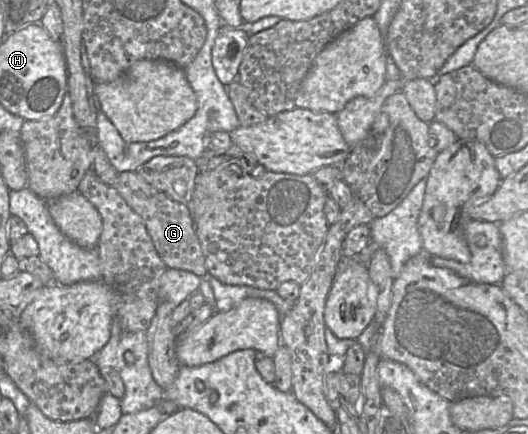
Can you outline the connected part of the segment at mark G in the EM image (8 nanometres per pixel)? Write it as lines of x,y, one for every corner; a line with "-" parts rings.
136,171
118,173
112,187
118,191
130,208
142,218
155,249
167,268
184,269
200,277
206,274
204,255
187,204
173,200
146,182

